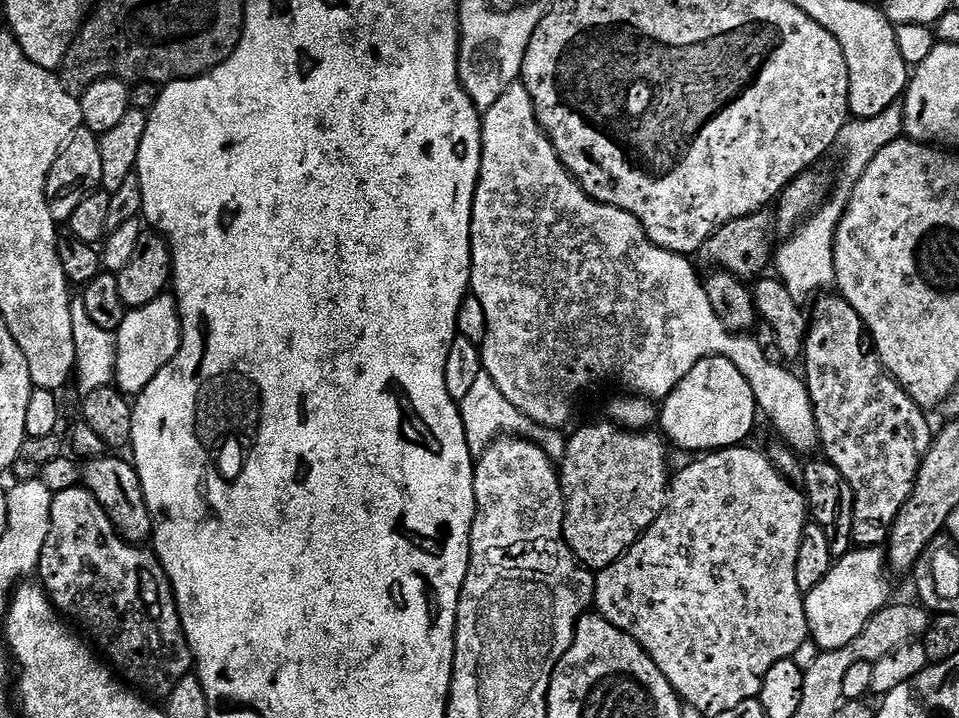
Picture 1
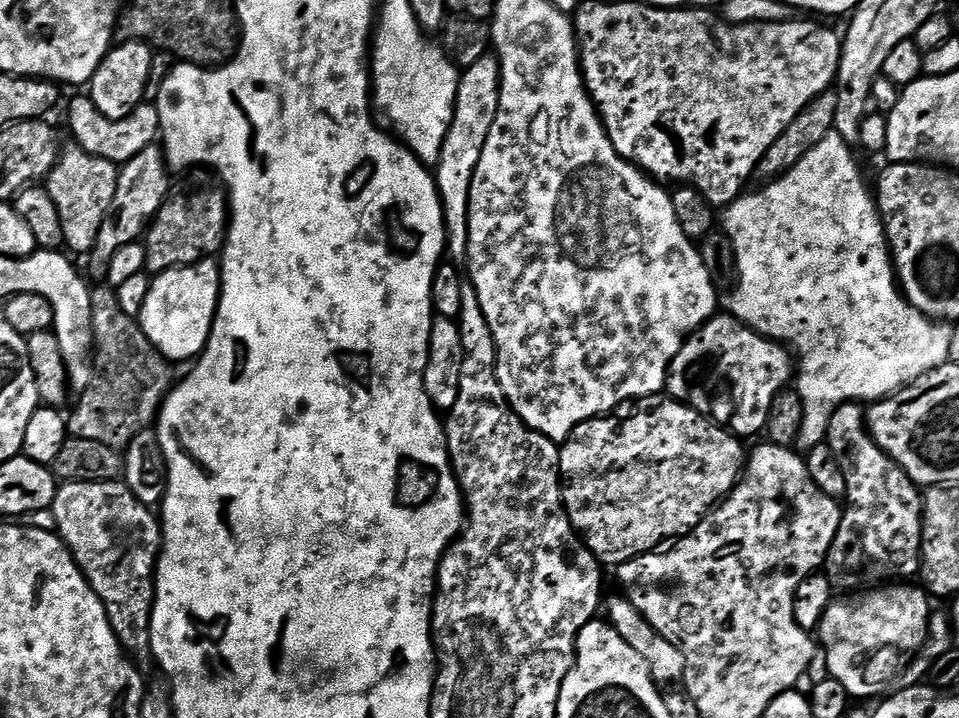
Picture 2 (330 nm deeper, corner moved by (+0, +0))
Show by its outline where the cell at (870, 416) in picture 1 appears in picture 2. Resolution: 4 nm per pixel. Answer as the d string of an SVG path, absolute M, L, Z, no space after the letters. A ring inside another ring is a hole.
M849 402L838 406L828 423L826 442L834 450L846 474L848 495L842 508L838 534L824 560L823 571L833 589L860 590L863 584L876 584L879 580L892 580L895 576L916 576L920 571L922 545L924 543L924 501L921 489L885 454L868 432L866 412L859 403Z

